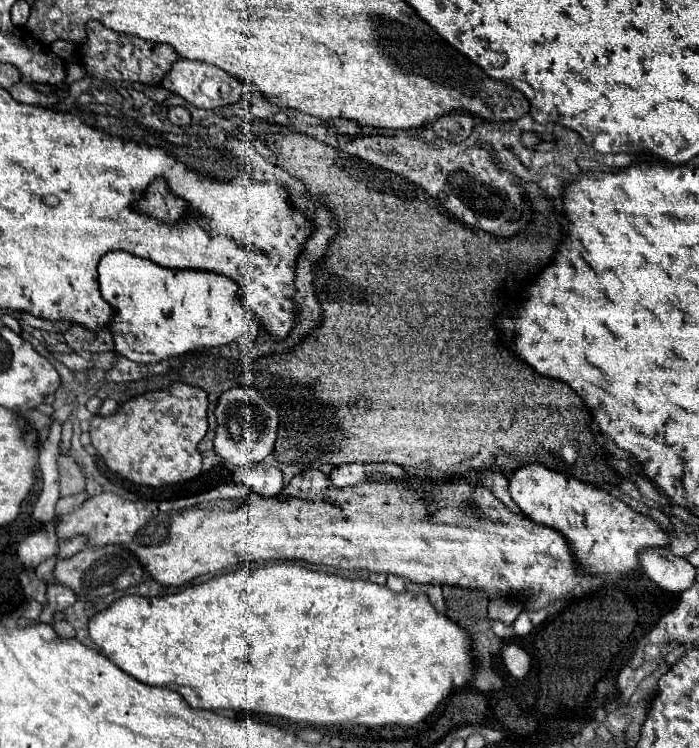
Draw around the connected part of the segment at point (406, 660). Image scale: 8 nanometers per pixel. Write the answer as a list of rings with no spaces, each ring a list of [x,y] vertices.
[[[271,564],[271,566],[263,566],[263,568],[255,568],[255,570],[249,570],[249,568],[243,568],[243,570],[237,570],[237,572],[229,572],[229,574],[223,574],[223,576],[215,576],[203,584],[195,584],[195,586],[189,586],[185,588],[183,592],[177,592],[177,594],[165,594],[165,596],[159,596],[159,598],[143,598],[143,596],[123,596],[121,600],[117,600],[113,606],[109,606],[105,612],[99,612],[95,614],[91,620],[89,620],[89,634],[91,634],[91,640],[103,650],[103,654],[115,662],[123,672],[127,672],[129,676],[137,678],[139,682],[143,684],[149,684],[149,686],[163,686],[163,688],[169,688],[177,694],[181,694],[185,698],[185,702],[191,706],[191,708],[205,708],[205,710],[217,710],[217,708],[227,708],[227,710],[234,711],[245,711],[249,713],[267,714],[271,716],[281,716],[281,718],[287,718],[287,720],[293,720],[293,722],[307,722],[307,724],[327,724],[327,726],[333,726],[333,724],[359,724],[359,726],[391,726],[391,724],[399,724],[399,726],[415,726],[419,724],[421,720],[425,720],[435,708],[437,704],[449,696],[451,690],[455,688],[461,688],[461,686],[467,686],[473,678],[473,670],[475,670],[475,654],[473,654],[473,636],[461,628],[457,622],[449,620],[447,616],[439,614],[433,604],[429,602],[429,598],[425,594],[417,594],[417,596],[407,596],[407,590],[405,592],[393,592],[387,588],[387,584],[375,584],[375,582],[369,582],[369,580],[349,580],[349,578],[341,578],[341,576],[335,576],[335,574],[325,574],[325,572],[313,572],[313,570],[307,570],[303,566],[295,566],[295,564]]]

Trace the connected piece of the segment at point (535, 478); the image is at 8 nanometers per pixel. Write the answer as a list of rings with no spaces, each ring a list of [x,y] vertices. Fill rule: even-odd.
[[[541,464],[519,468],[509,482],[509,492],[527,518],[537,524],[555,528],[565,536],[581,574],[631,574],[641,568],[639,554],[643,550],[669,546],[669,536],[649,516],[635,512],[623,500],[601,488],[595,488],[573,476],[549,470]]]

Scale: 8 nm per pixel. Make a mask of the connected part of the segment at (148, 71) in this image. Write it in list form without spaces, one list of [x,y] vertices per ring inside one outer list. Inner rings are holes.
[[[97,20],[87,22],[87,38],[79,46],[83,66],[87,72],[99,80],[108,80],[111,82],[139,82],[139,84],[161,84],[163,76],[171,70],[173,62],[179,60],[179,54],[169,46],[169,44],[157,44],[149,40],[143,40],[139,36],[129,36],[129,34],[119,34],[115,30],[105,28]],[[151,48],[153,48],[153,66],[151,66]],[[169,64],[169,70],[167,70]]]

